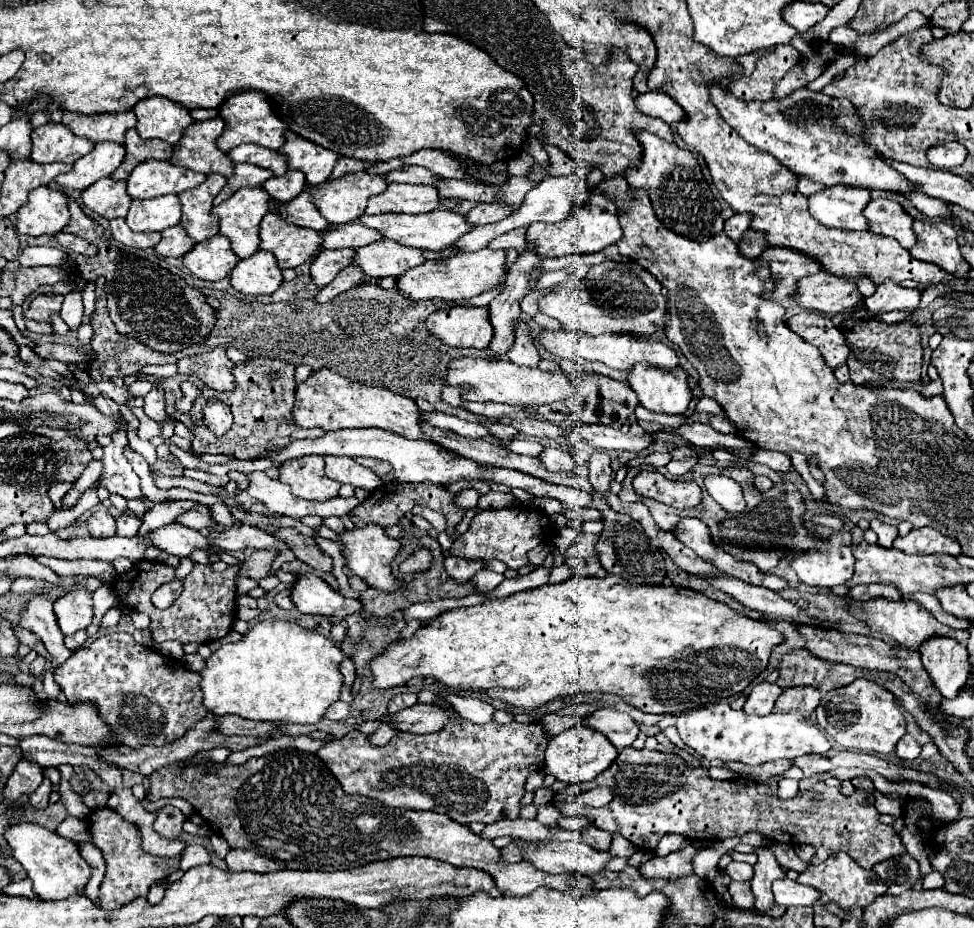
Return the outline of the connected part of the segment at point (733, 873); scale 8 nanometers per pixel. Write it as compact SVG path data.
M731 862L725 872L731 880L753 880L753 866L745 862Z

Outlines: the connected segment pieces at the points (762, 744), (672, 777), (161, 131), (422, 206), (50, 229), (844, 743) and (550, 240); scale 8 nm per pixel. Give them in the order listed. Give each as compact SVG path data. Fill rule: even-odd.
M717 702L707 708L685 712L685 718L677 720L677 730L683 742L695 750L695 754L707 760L737 760L743 764L765 764L779 758L795 758L809 752L827 752L831 742L821 728L799 712L773 712L767 716L747 716L743 710L733 710L727 702Z
M633 746L619 752L617 762L613 762L609 768L609 774L613 774L609 788L613 788L615 798L607 806L583 806L583 784L567 786L555 794L553 806L563 816L583 814L595 822L597 828L603 828L611 834L623 834L639 850L655 850L657 842L669 832L691 840L719 842L733 836L743 836L753 830L787 846L813 846L813 864L823 862L833 852L847 852L855 862L859 862L861 868L871 870L875 864L907 852L901 836L893 830L893 826L879 822L879 810L869 804L873 794L861 788L855 788L855 792L847 796L819 780L809 792L805 792L807 798L795 796L783 802L777 796L775 780L713 780L707 774L707 768L691 768L677 754L665 754L649 748L637 750ZM811 798L821 798L821 804L811 806Z
M161 96L137 102L133 108L141 138L159 138L177 144L185 130L195 122L183 104L175 104Z
M389 184L383 194L369 198L365 214L385 214L385 212L421 214L437 210L439 204L441 198L435 186Z
M39 186L29 192L27 204L17 210L15 222L21 234L57 234L69 222L67 196L61 190Z
M859 678L847 686L827 692L815 712L819 726L827 730L841 748L853 752L889 754L905 734L905 718L893 694L867 678Z
M593 194L585 206L577 206L573 214L555 224L547 222L535 222L527 230L527 242L533 242L537 246L537 252L543 258L555 258L555 256L567 256L567 254L593 254L599 252L611 244L617 244L621 240L621 224L619 224L619 214L615 204L609 198L603 198L601 194Z

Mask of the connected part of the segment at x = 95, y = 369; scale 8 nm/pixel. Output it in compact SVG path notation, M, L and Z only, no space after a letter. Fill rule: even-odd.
M99 277L95 284L96 310L95 314L93 314L93 324L91 324L93 330L95 330L95 336L93 336L91 346L93 346L93 352L97 354L97 358L91 364L91 368L89 368L89 376L93 380L109 380L111 376L127 376L127 374L135 376L147 364L175 364L177 362L175 356L163 354L163 352L155 352L153 348L143 344L141 340L118 332L113 322L109 319L105 294L105 278Z

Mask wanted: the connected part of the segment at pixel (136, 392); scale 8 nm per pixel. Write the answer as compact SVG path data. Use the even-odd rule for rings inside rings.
M135 381L129 385L128 390L135 397L144 398L152 390L152 384L144 381Z

